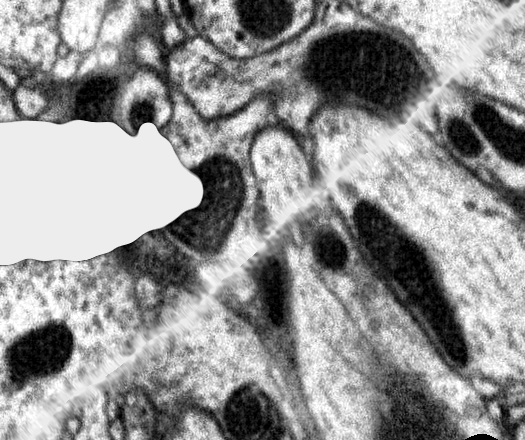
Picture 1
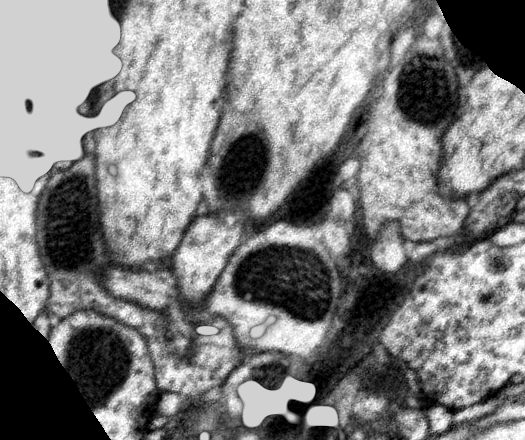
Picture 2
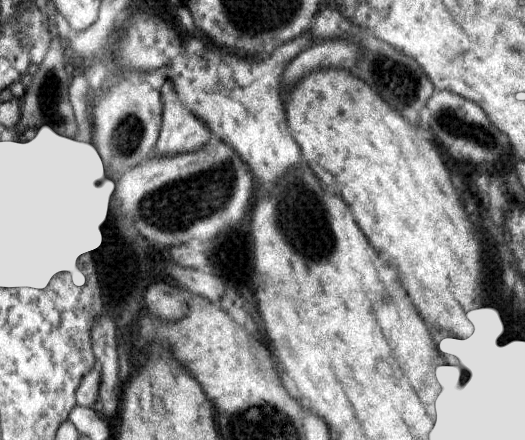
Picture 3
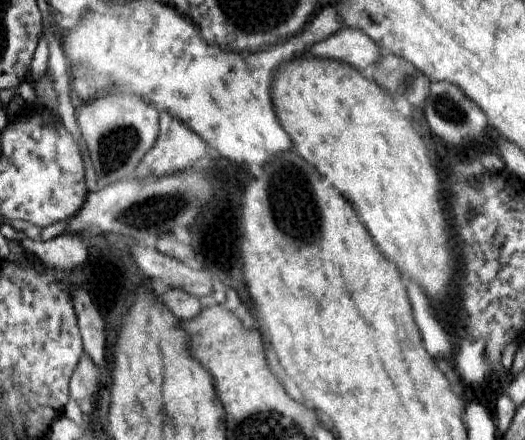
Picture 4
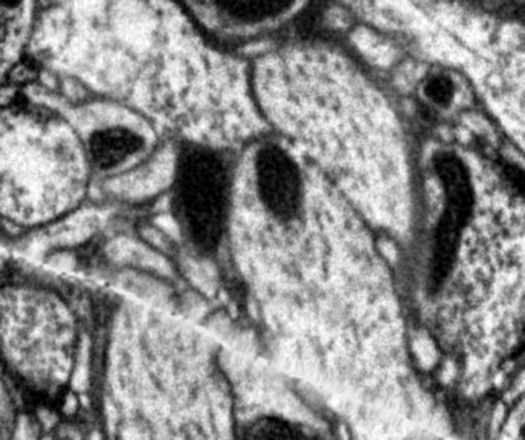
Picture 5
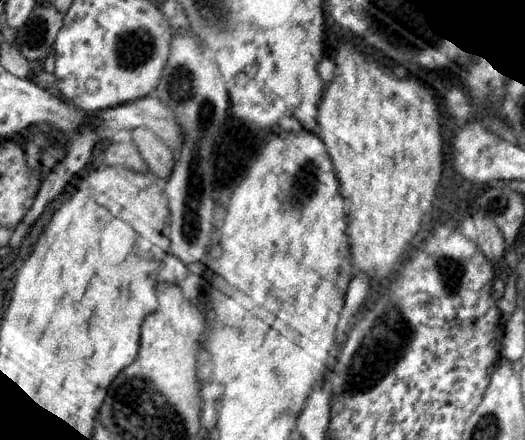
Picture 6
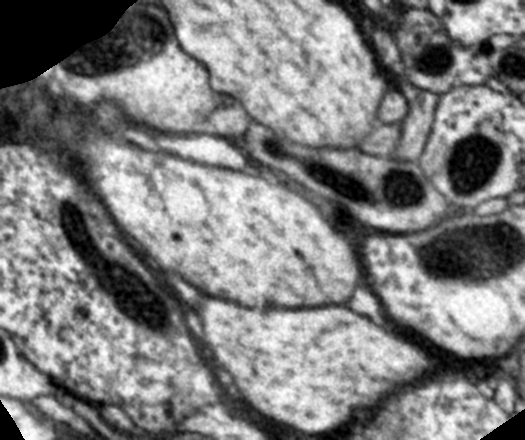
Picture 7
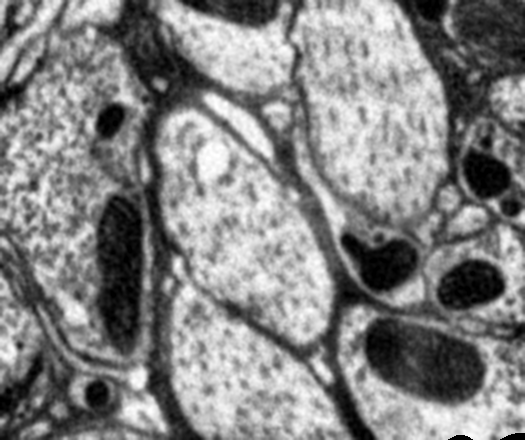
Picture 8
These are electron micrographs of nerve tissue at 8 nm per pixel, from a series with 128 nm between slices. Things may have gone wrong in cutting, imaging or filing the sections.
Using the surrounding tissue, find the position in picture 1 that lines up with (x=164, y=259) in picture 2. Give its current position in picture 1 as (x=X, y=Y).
(x=294, y=123)

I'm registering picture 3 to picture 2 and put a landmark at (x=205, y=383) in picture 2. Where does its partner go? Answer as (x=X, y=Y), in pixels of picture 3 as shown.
(x=176, y=70)

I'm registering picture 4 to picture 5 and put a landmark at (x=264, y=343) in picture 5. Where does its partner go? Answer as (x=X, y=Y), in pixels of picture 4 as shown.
(x=269, y=344)

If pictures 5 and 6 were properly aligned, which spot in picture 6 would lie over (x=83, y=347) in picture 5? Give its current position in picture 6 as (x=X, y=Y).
(x=40, y=218)

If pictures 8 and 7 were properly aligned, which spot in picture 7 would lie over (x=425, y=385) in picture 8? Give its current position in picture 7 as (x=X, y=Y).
(x=487, y=274)

